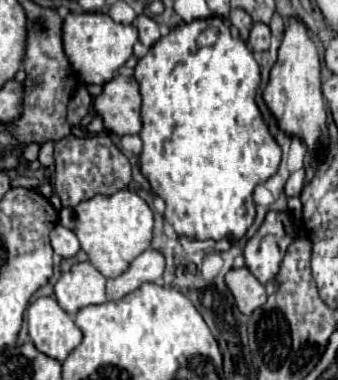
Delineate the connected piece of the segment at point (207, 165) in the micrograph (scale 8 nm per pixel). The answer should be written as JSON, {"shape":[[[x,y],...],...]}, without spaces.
{"shape":[[[218,16],[208,18],[208,20],[198,20],[198,22],[190,22],[190,24],[180,24],[176,28],[170,30],[168,36],[160,38],[144,58],[138,60],[136,68],[134,68],[134,78],[140,84],[140,94],[142,94],[142,130],[140,130],[140,138],[144,142],[142,154],[140,154],[140,170],[142,174],[148,178],[152,192],[156,196],[160,196],[166,202],[166,212],[164,212],[164,220],[174,228],[174,232],[178,236],[184,238],[194,238],[194,240],[230,240],[232,244],[238,242],[240,238],[244,238],[246,230],[252,226],[254,218],[256,218],[256,206],[252,200],[252,192],[258,184],[266,182],[272,174],[276,174],[278,166],[280,166],[280,158],[282,152],[278,148],[278,144],[274,142],[274,138],[270,136],[262,114],[256,106],[256,90],[260,86],[260,66],[254,60],[254,54],[246,48],[246,44],[240,38],[232,38],[230,28],[226,26],[226,22]]]}

